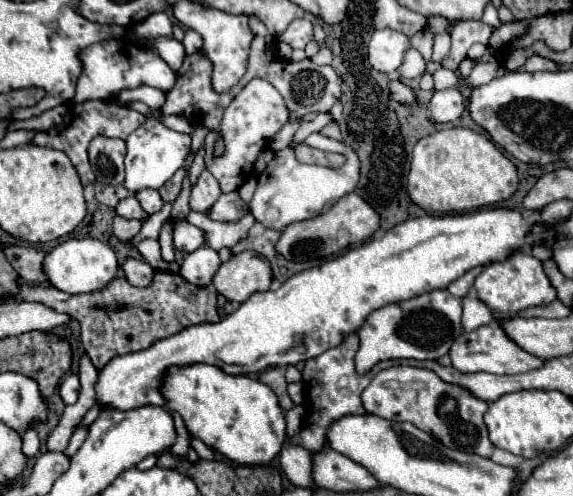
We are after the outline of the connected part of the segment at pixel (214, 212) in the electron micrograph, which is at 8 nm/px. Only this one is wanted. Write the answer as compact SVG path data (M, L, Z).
M237 191L233 193L223 193L217 203L211 207L211 211L207 213L211 219L215 221L241 221L245 215L249 215L249 203L245 203Z

